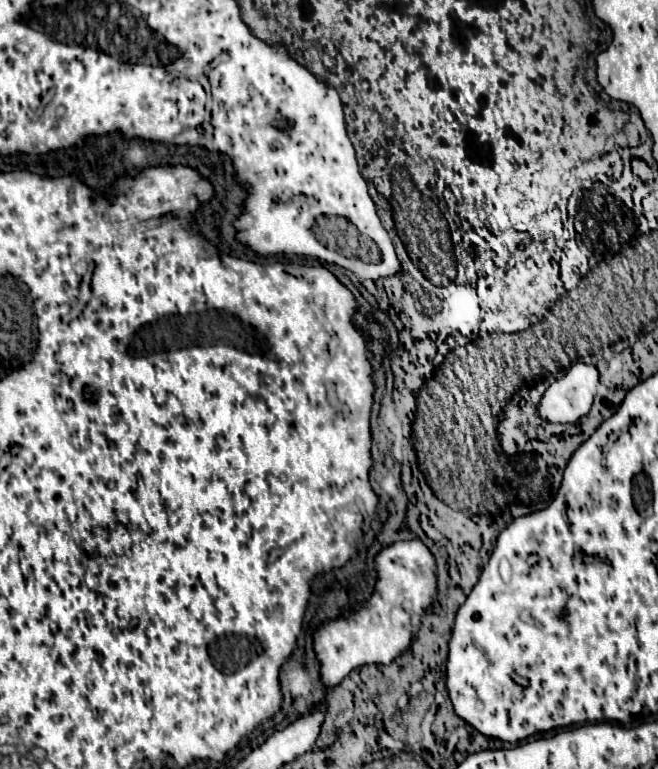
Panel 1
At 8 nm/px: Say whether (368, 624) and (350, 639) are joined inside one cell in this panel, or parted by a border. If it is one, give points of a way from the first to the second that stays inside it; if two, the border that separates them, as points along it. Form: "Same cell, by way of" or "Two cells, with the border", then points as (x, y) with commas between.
Same cell, by way of (360, 633)

